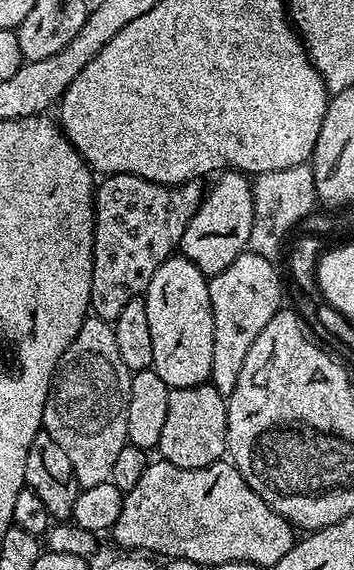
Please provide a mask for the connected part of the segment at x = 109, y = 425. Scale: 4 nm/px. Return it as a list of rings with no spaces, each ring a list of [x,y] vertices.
[[[93,316],[87,317],[86,323],[80,328],[80,332],[76,332],[76,340],[72,340],[72,344],[64,352],[64,356],[60,356],[58,367],[54,370],[54,377],[50,379],[50,391],[46,397],[44,412],[42,413],[42,430],[48,436],[52,436],[52,440],[56,440],[56,444],[60,444],[60,449],[67,454],[68,460],[72,463],[72,472],[76,472],[79,487],[85,488],[111,481],[113,474],[110,473],[113,472],[114,465],[117,464],[118,457],[122,454],[122,449],[127,449],[126,433],[128,432],[128,396],[130,395],[131,373],[120,356],[120,347],[116,345],[113,325]]]

